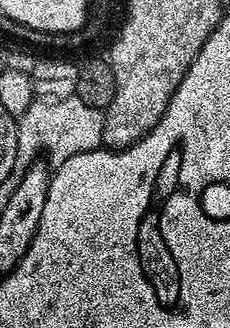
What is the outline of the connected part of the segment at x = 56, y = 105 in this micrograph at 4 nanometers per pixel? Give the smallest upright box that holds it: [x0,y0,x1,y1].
[17,96,104,164]

